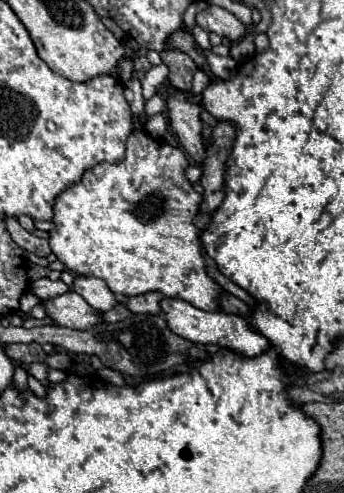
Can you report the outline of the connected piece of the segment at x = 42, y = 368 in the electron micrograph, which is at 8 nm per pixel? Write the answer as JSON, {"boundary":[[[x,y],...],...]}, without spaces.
{"boundary":[[[32,363],[32,365],[22,365],[24,369],[28,369],[42,385],[48,385],[48,379],[46,379],[46,373],[48,373],[48,365],[46,363]]]}

